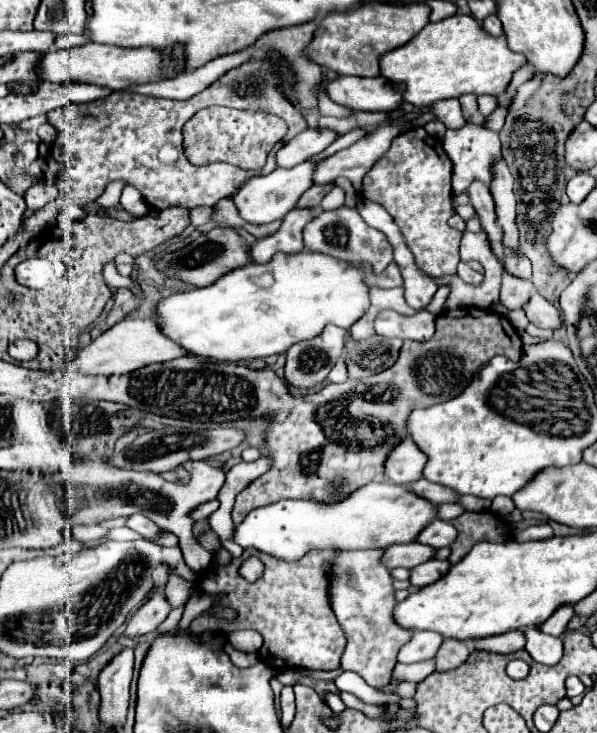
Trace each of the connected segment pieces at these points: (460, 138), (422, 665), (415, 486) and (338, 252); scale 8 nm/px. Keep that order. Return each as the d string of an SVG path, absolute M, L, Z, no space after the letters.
M465 124L459 130L447 130L443 136L443 148L447 152L447 156L453 162L453 178L451 178L451 186L455 194L463 194L467 192L467 188L479 180L483 184L491 184L493 182L493 166L501 160L501 142L499 142L499 134L491 132L483 126L475 126L475 124Z
M435 660L419 662L419 664L397 664L393 668L393 678L399 682L423 682L435 670Z
M425 478L415 480L405 484L407 490L411 490L413 494L429 500L431 504L443 504L443 502L457 502L457 494L453 494L451 490L445 490L445 486L437 486L433 482L425 482Z
M341 206L331 212L321 212L305 228L305 248L311 252L323 252L345 262L369 264L375 274L381 274L393 262L393 246L379 230L367 226L357 208Z

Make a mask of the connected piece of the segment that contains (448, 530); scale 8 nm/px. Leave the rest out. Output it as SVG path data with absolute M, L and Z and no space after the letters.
M433 520L433 522L429 522L423 530L421 530L421 534L417 536L417 542L421 542L421 544L427 544L427 546L431 546L431 548L443 548L443 546L449 546L451 542L453 542L453 538L457 536L455 534L457 530L449 524L449 522L443 522L443 520Z

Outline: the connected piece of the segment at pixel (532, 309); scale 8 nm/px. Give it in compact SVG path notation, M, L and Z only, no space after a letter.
M537 292L531 294L531 298L523 306L523 310L525 310L529 322L535 324L535 326L539 326L539 328L557 330L561 326L559 310L551 302L547 302L543 296L539 296Z

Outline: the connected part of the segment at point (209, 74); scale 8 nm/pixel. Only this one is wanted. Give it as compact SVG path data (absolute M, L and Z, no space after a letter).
M251 48L243 50L239 54L229 54L225 58L209 60L205 66L201 66L197 70L191 70L191 72L185 72L185 74L179 74L171 80L137 84L137 86L127 88L127 90L129 92L139 92L139 94L153 94L153 96L161 96L161 98L173 98L173 100L189 100L195 94L209 88L213 82L217 82L231 68L241 66L249 58L251 58Z

